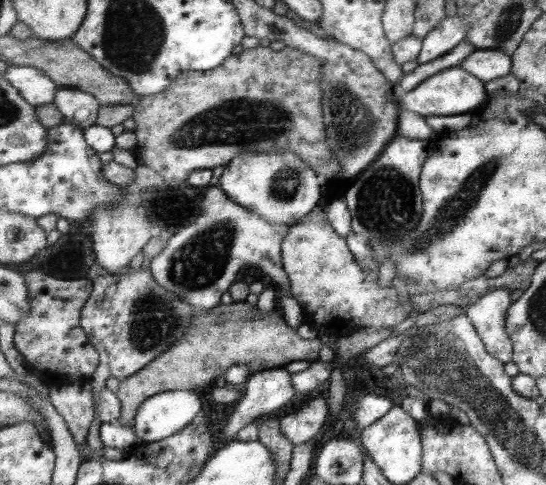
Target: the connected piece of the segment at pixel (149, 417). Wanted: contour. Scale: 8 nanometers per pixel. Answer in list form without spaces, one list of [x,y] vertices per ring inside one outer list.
[[[169,390],[156,393],[155,396],[148,397],[141,403],[132,421],[131,429],[137,439],[147,442],[164,440],[183,429],[193,421],[197,413],[203,410],[203,395],[199,391],[193,390]]]

